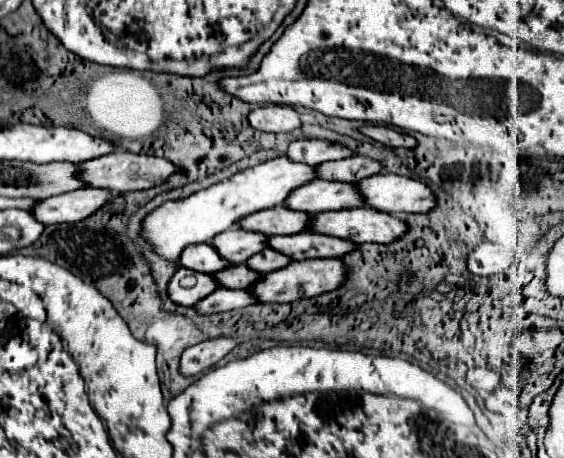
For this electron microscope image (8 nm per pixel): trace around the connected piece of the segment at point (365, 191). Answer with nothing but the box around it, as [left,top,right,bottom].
[356,173,434,213]

